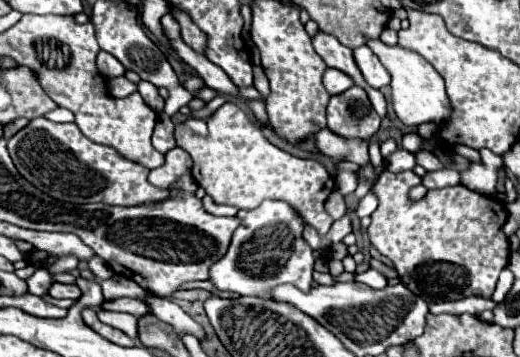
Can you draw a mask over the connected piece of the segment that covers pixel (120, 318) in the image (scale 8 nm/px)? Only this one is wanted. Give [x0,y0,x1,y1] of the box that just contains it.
[98,310,138,338]

